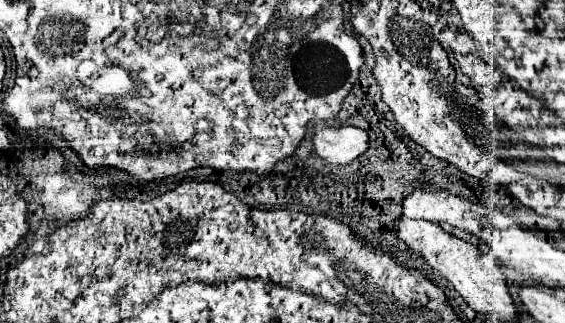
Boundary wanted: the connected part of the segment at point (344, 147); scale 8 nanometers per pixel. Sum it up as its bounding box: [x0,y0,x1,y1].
[313,127,367,165]

